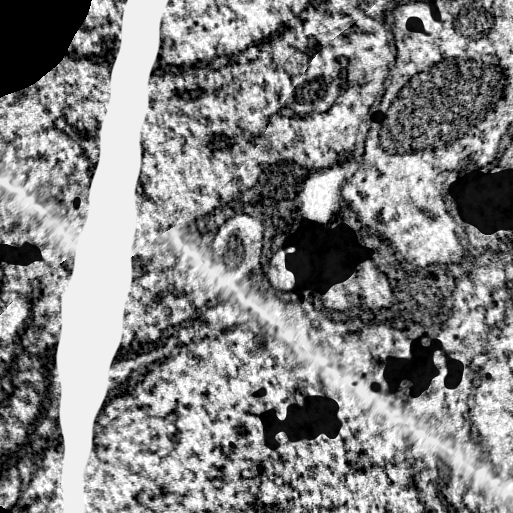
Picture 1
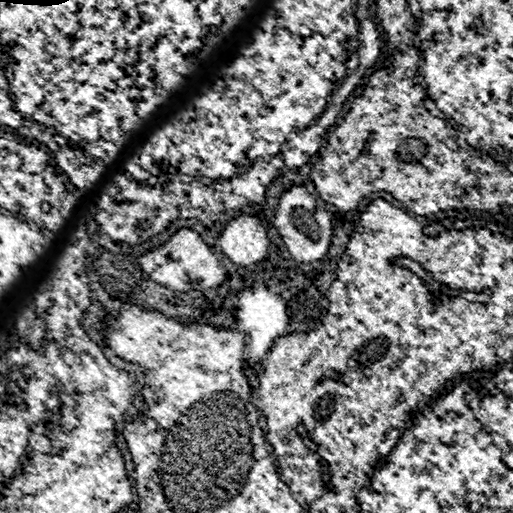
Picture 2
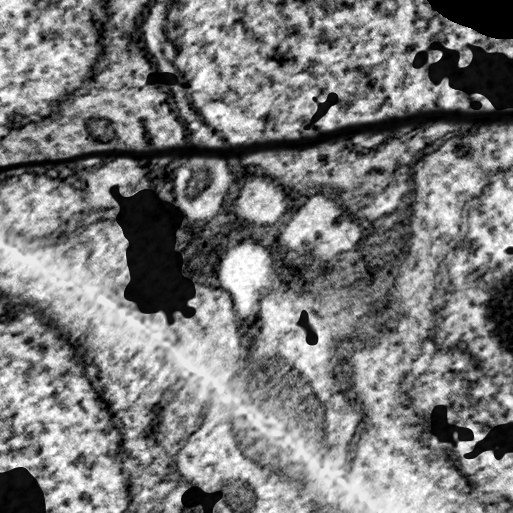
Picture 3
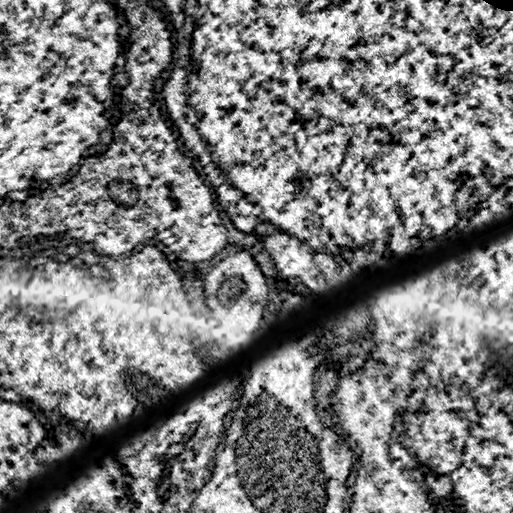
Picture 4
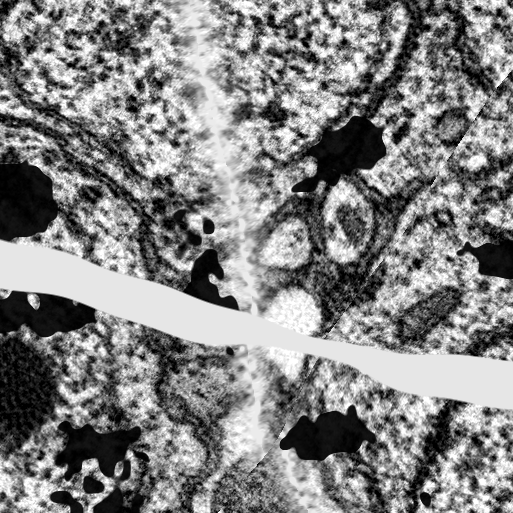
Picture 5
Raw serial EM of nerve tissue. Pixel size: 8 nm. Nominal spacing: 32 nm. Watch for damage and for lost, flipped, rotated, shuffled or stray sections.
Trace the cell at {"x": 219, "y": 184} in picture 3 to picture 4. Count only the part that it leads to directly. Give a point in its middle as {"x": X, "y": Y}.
{"x": 234, "y": 288}

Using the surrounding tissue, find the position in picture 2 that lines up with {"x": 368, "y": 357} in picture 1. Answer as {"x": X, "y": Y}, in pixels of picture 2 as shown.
{"x": 129, "y": 202}

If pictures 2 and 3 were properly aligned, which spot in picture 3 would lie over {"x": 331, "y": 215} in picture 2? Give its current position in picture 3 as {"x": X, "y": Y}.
{"x": 175, "y": 171}

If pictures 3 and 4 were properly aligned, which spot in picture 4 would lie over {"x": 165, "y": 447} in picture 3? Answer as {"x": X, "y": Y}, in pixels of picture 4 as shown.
{"x": 176, "y": 499}

